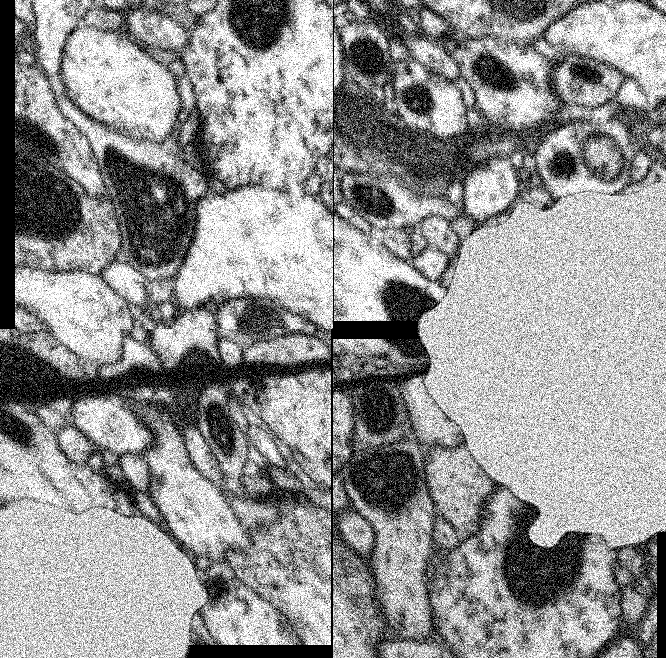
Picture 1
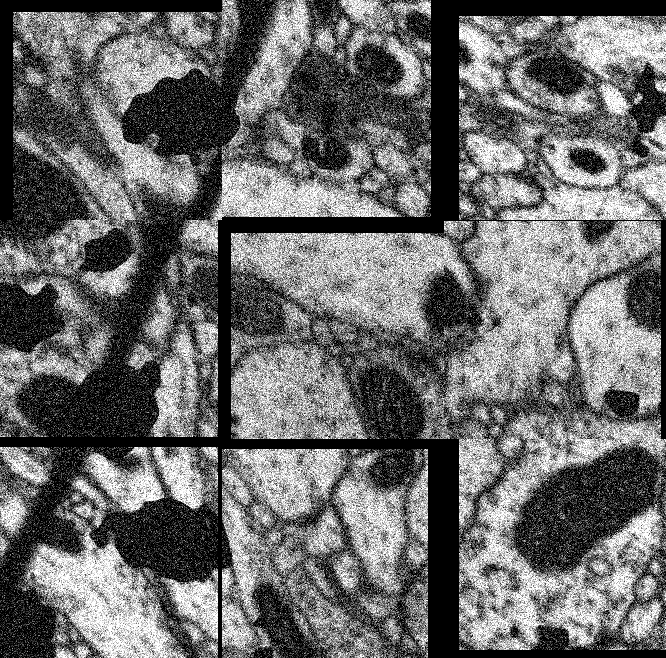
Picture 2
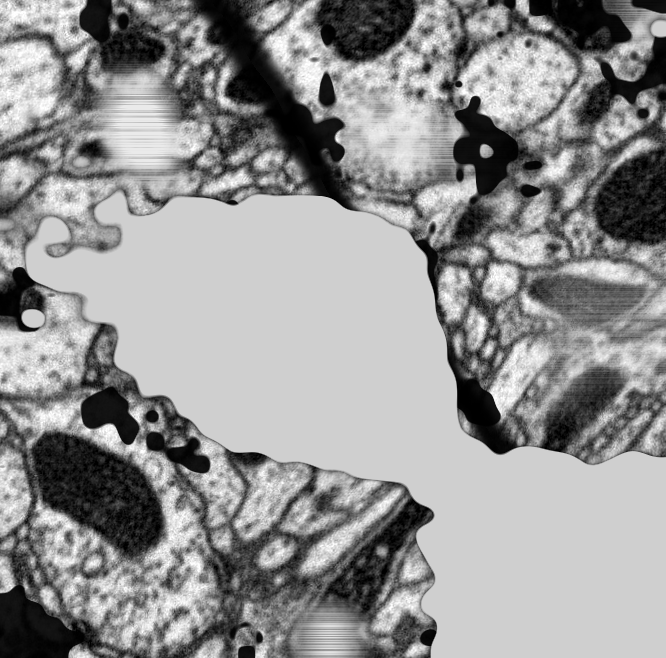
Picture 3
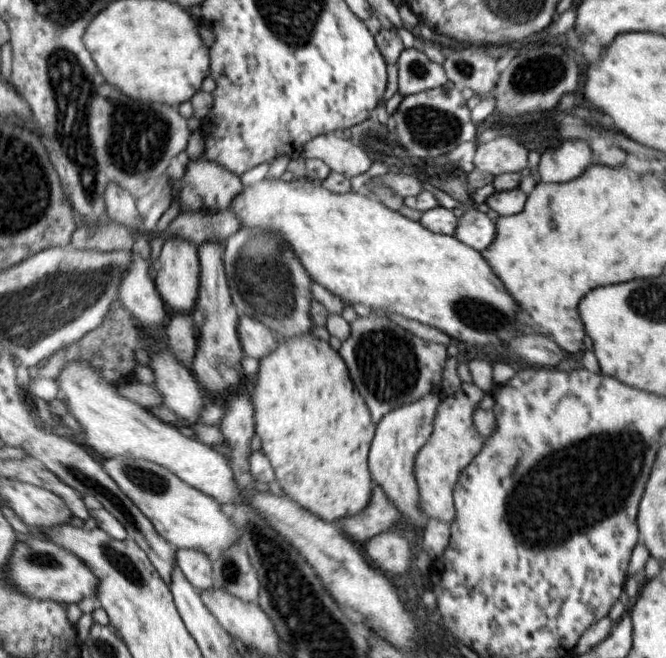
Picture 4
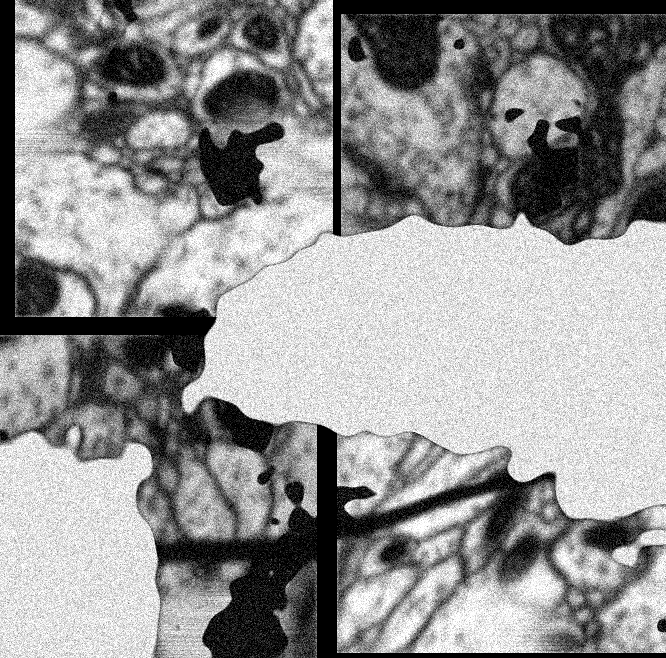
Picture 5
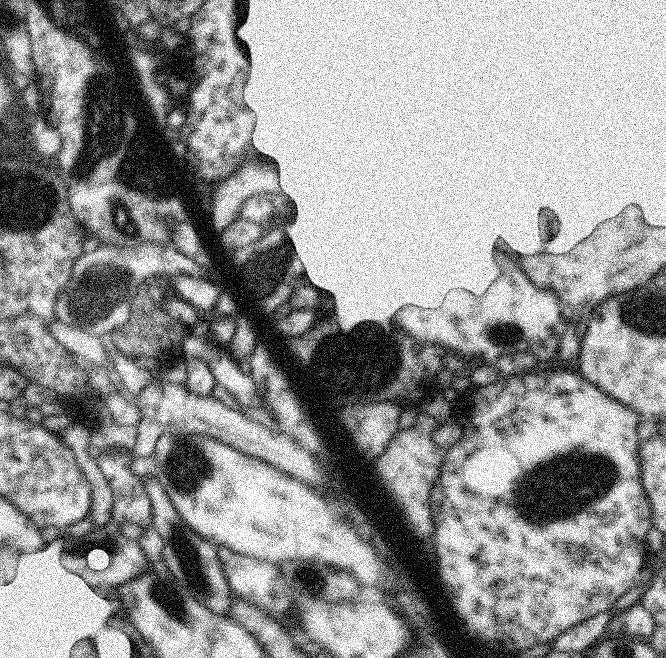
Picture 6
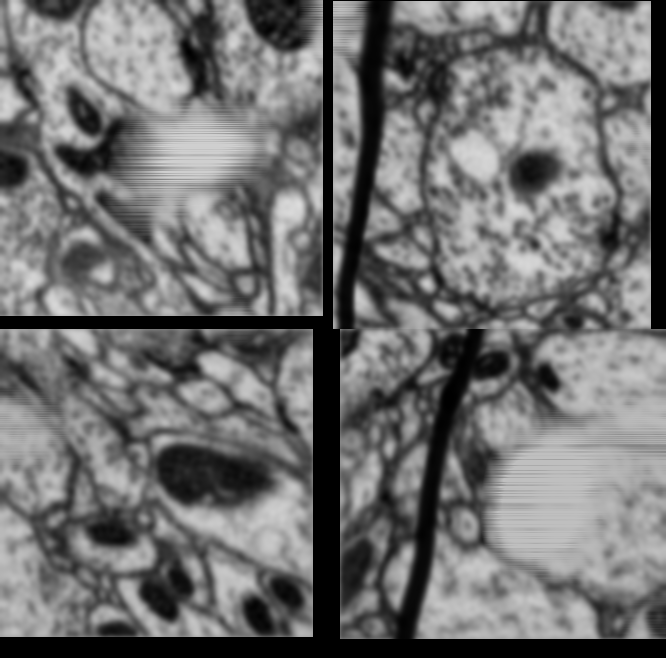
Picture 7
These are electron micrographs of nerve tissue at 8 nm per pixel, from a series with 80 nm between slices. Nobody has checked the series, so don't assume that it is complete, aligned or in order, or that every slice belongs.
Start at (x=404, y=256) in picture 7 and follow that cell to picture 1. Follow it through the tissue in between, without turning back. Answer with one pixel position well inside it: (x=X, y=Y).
(x=353, y=527)

